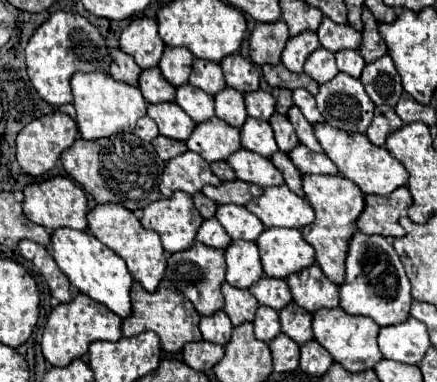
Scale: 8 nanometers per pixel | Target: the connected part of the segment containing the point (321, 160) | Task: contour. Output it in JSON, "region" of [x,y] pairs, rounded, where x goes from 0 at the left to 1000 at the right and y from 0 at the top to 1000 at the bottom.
{"region":[[[682,374],[664,401],[659,401],[664,421],[691,448],[691,453],[732,453],[732,458],[769,458],[773,442],[760,421],[746,416],[741,401],[719,401],[705,385],[696,385],[691,374]]]}

